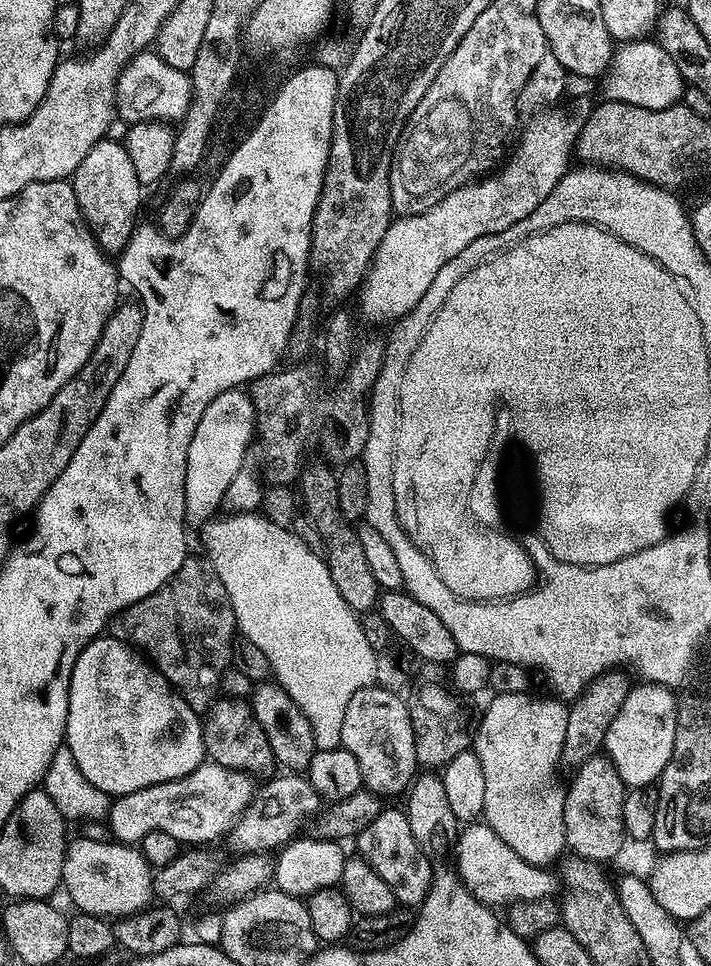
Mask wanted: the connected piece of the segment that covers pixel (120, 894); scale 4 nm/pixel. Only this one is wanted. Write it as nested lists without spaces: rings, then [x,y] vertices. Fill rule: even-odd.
[[[76,838],[69,843],[64,855],[62,888],[68,891],[76,912],[105,918],[123,918],[143,912],[153,903],[153,873],[139,847]]]

